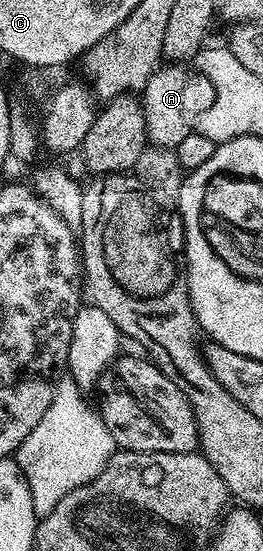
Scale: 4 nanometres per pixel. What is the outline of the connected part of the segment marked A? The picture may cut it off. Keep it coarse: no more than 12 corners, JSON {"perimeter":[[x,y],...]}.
{"perimeter":[[161,65],[139,98],[149,143],[176,149],[215,89],[188,66]]}

